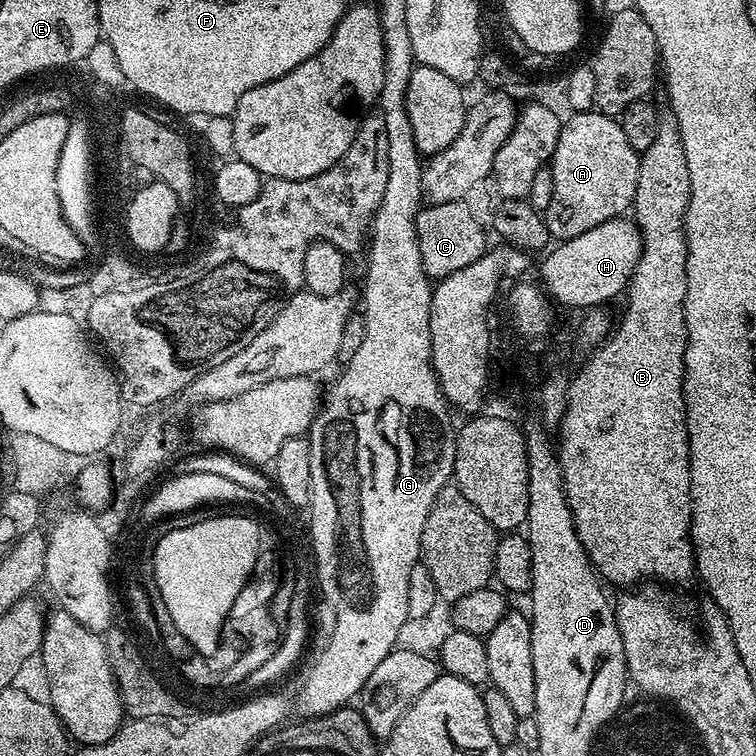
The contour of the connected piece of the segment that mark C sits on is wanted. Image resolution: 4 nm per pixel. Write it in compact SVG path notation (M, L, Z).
M464 200L428 204L421 207L416 219L418 250L422 254L424 272L433 281L439 281L464 266L470 266L486 251L484 228L472 208Z

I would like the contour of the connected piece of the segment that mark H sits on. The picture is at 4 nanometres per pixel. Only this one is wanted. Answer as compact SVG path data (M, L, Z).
M617 218L593 226L586 234L578 234L578 238L561 240L555 247L543 257L539 283L557 305L591 310L607 305L607 300L627 289L642 254L642 238L635 219Z

